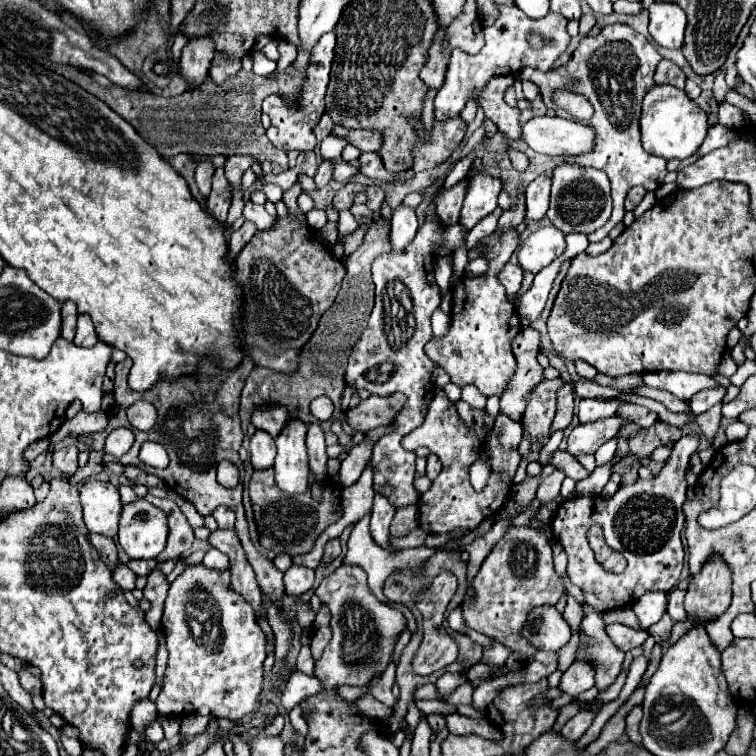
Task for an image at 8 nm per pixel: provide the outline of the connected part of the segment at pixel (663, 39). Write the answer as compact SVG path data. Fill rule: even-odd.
M654 3L650 5L650 35L652 39L666 49L682 49L686 13L672 3Z

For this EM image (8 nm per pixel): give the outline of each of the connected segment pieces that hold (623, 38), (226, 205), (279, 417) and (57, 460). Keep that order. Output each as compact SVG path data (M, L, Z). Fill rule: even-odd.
M612 23L612 25L606 25L598 37L586 35L580 41L572 59L564 65L564 73L550 71L548 75L544 75L542 71L528 67L528 69L522 69L522 73L514 75L516 79L528 79L528 81L536 83L546 107L554 109L558 117L566 117L566 111L560 109L558 105L554 105L552 95L564 85L570 87L574 77L580 79L580 85L576 87L576 91L582 93L594 105L592 119L584 121L596 133L594 149L584 155L562 157L562 161L572 161L580 167L602 169L612 183L612 199L614 199L612 217L608 219L608 223L604 227L600 227L598 231L588 235L590 241L604 239L614 229L614 225L618 225L622 221L622 217L626 213L624 197L628 195L628 191L632 187L644 185L646 191L656 191L668 173L666 161L662 157L652 157L650 153L646 153L642 149L640 127L638 127L642 97L654 85L652 77L654 77L656 65L660 61L662 61L662 55L656 51L656 45L650 43L642 33L638 33L636 29L632 29L626 23ZM544 77L548 77L548 79L544 79ZM544 81L558 81L558 83L544 83Z
M214 173L214 177L212 177L212 193L206 199L206 211L220 225L224 225L228 209L230 209L230 183L226 181L224 173Z
M264 405L264 409L256 409L256 413L252 413L252 425L256 429L264 429L270 435L278 435L284 427L288 419L288 411L282 405Z
M70 445L70 447L58 449L52 453L52 459L58 471L62 471L64 475L72 475L78 469L78 447Z

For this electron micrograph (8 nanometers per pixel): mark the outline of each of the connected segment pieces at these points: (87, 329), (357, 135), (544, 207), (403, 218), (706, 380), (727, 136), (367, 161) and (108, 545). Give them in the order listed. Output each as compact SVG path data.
M80 315L78 317L78 327L76 327L74 343L76 345L82 345L82 347L94 347L98 343L98 337L96 337L96 331L94 331L94 325L92 325L92 319L88 315Z
M334 125L332 135L344 137L350 145L358 147L360 151L378 151L382 137L378 131L368 131L368 129L344 129L342 125Z
M548 173L538 175L526 189L526 217L542 219L548 211L550 203L550 187L552 179Z
M396 207L392 221L390 221L390 245L392 251L404 249L416 235L418 229L418 221L416 221L416 213L410 207Z
M676 371L676 373L646 373L644 375L644 383L648 387L664 389L664 391L672 393L674 397L682 399L682 401L690 401L692 395L696 395L698 391L720 387L720 383L714 377L690 375L690 373L684 373L684 371Z
M719 123L714 125L714 127L710 127L708 137L704 139L704 143L702 143L702 145L700 145L700 149L698 149L698 157L702 157L702 155L710 153L712 149L718 149L728 145L728 141L730 141L734 135L736 135L735 130L725 127Z
M362 153L358 163L360 163L360 173L364 173L366 177L370 177L374 181L384 181L384 183L404 181L404 179L410 179L414 175L412 169L402 171L402 173L388 173L382 165L382 159L376 153Z
M90 533L90 541L92 545L98 549L102 561L112 569L118 561L118 553L116 553L116 543L112 537L104 537L104 535L96 535L96 533Z

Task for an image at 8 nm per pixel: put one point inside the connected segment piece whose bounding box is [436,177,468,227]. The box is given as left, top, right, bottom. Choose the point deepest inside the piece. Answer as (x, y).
(448, 206)

